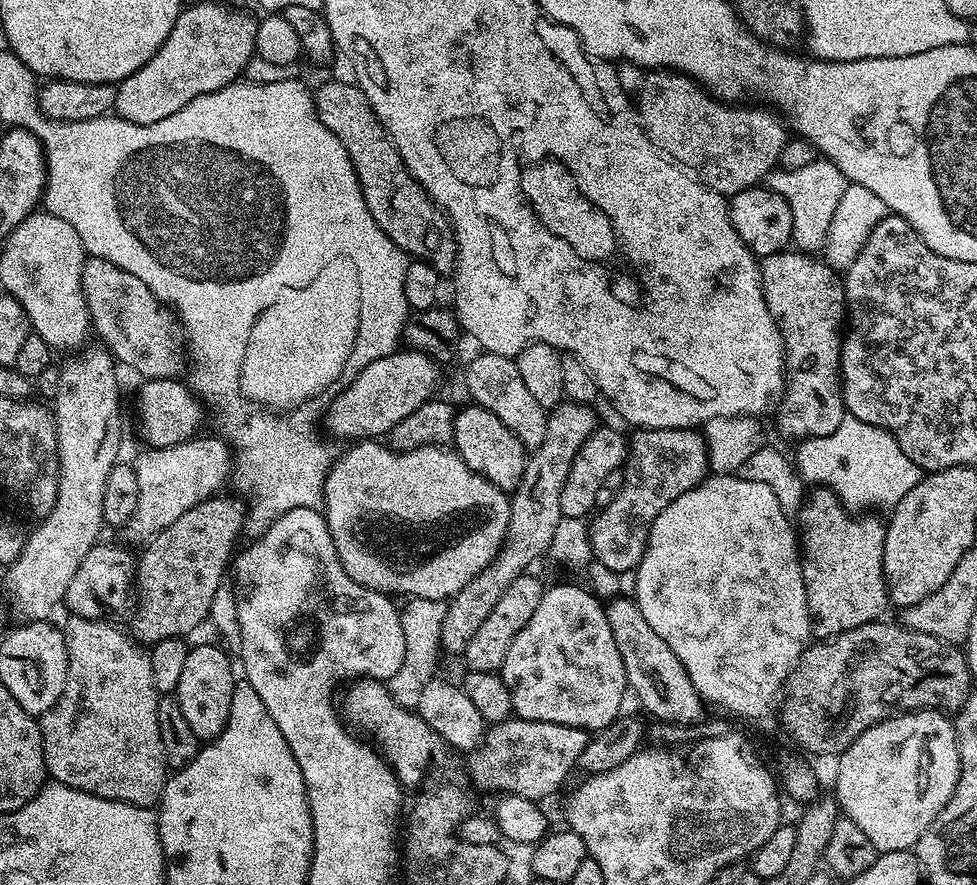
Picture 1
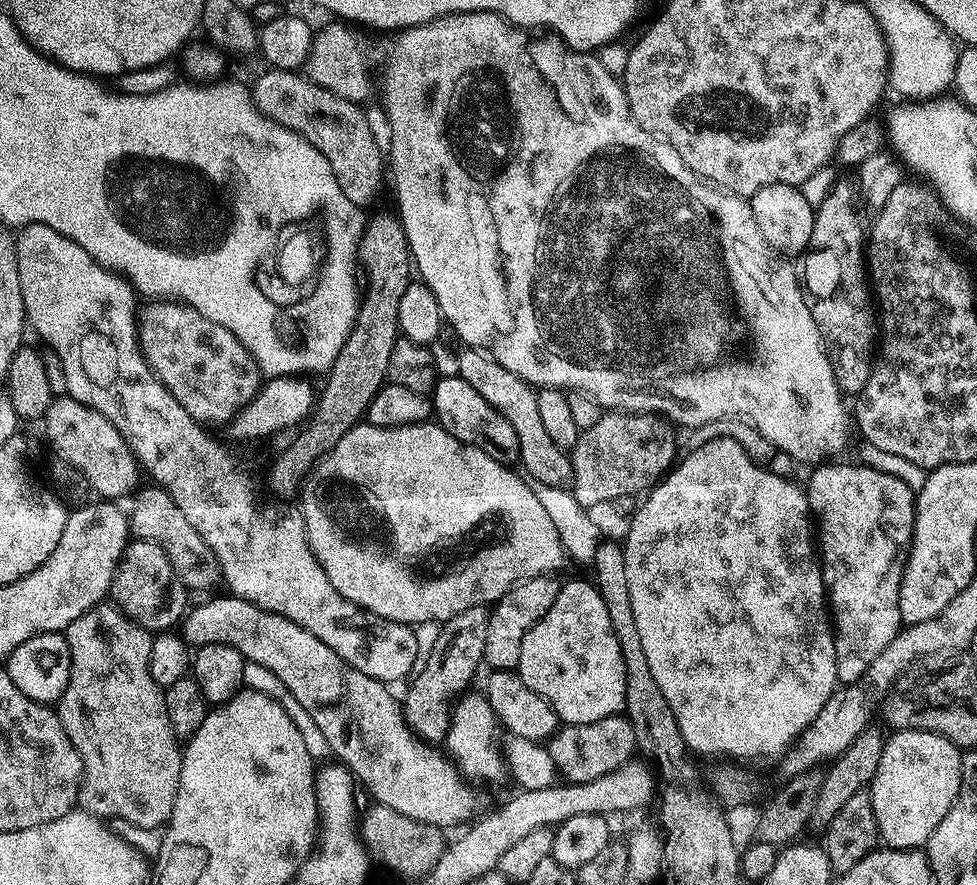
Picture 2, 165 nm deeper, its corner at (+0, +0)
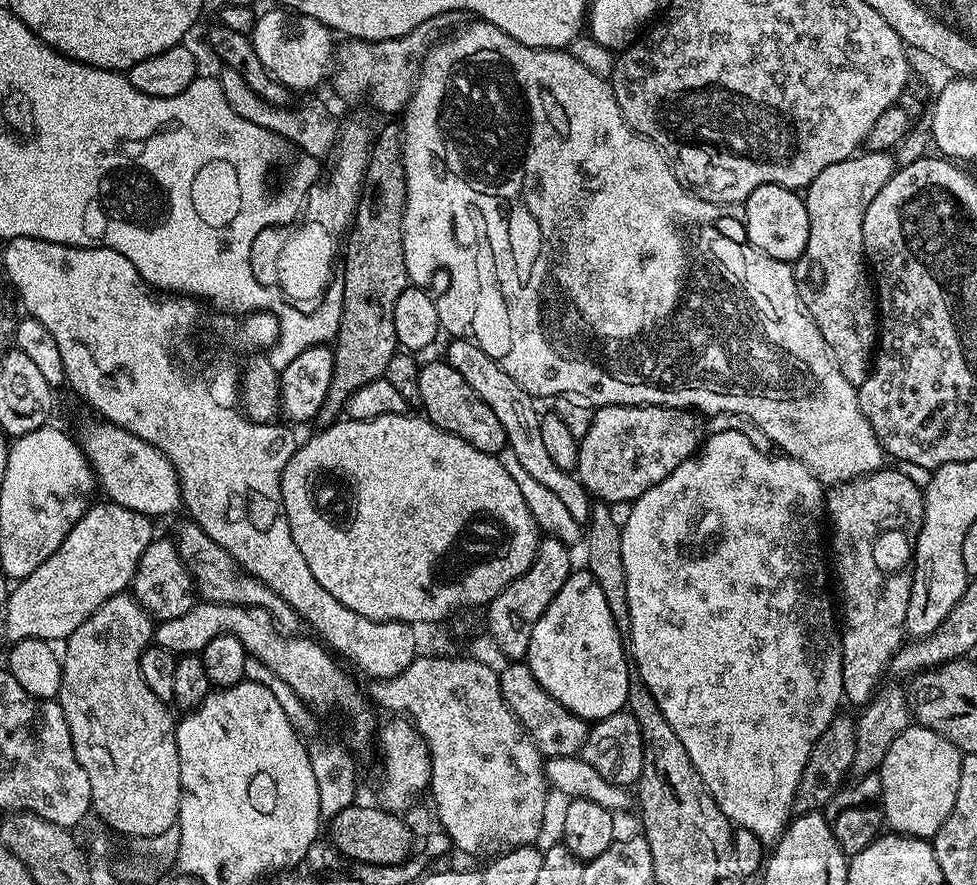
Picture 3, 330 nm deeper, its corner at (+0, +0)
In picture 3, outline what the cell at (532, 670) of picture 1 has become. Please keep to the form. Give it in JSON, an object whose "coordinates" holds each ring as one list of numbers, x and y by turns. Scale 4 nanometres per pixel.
{"coordinates":[[574,570,566,578,566,582,562,582,562,590,554,594,550,606,546,606,542,618,538,618,530,634,526,663,532,671,532,679,540,683,540,688,546,690,546,694,550,694,563,708,586,721,601,720,621,711,627,705,630,660,626,655,626,644,622,633,615,626,615,618,607,605,602,587,589,571]]}

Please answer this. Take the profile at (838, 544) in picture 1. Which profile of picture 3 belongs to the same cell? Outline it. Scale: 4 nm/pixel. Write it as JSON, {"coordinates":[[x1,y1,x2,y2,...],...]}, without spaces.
{"coordinates":[[885,466,878,472,871,472,869,476,859,476,857,480,848,480,844,484,835,485,826,496,826,520,829,525,832,523,830,560,834,565,835,583,836,580,840,583,838,604,839,607,840,604,844,607,844,616,842,612,844,629,840,637,844,667,842,670,844,700,867,702,876,695,881,687,880,679,883,678,884,671,886,673,889,671,894,654,906,640,904,607,880,608,880,588,876,585,876,568,881,568,884,572,896,572,907,560,909,563,913,559,914,544,910,536,904,532,915,534,920,531,924,521,924,493,917,484,910,482,910,478,906,478,906,474,902,474,895,467]]}

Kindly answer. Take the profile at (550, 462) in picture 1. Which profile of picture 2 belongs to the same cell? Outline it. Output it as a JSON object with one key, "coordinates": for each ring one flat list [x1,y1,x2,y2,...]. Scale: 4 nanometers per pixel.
{"coordinates":[[487,607,471,608,441,623,440,634,427,653,424,666,422,664,413,675,415,678,402,698,405,717,409,721,428,722,430,727,440,730,451,724,451,704,467,689,465,687,483,663,488,614]]}

